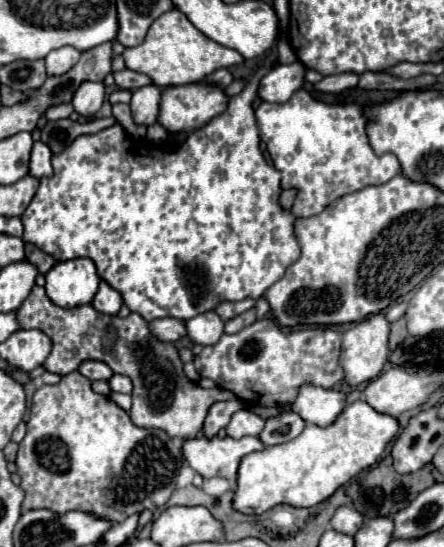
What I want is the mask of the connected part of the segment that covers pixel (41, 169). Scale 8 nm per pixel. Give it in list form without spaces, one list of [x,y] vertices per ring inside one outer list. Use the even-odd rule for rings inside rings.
[[[37,141],[33,145],[31,151],[31,161],[29,161],[29,175],[41,179],[41,177],[49,177],[53,175],[53,167],[51,167],[51,151],[49,147],[45,147],[45,143]]]

